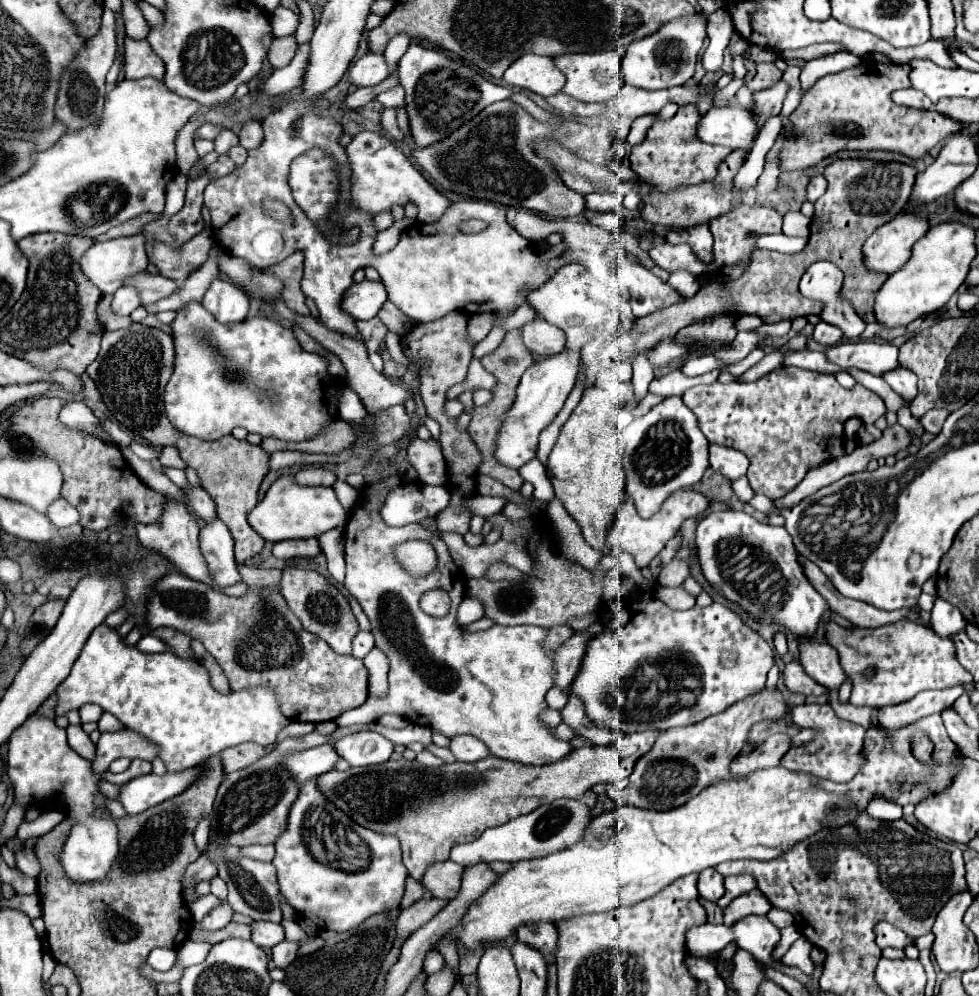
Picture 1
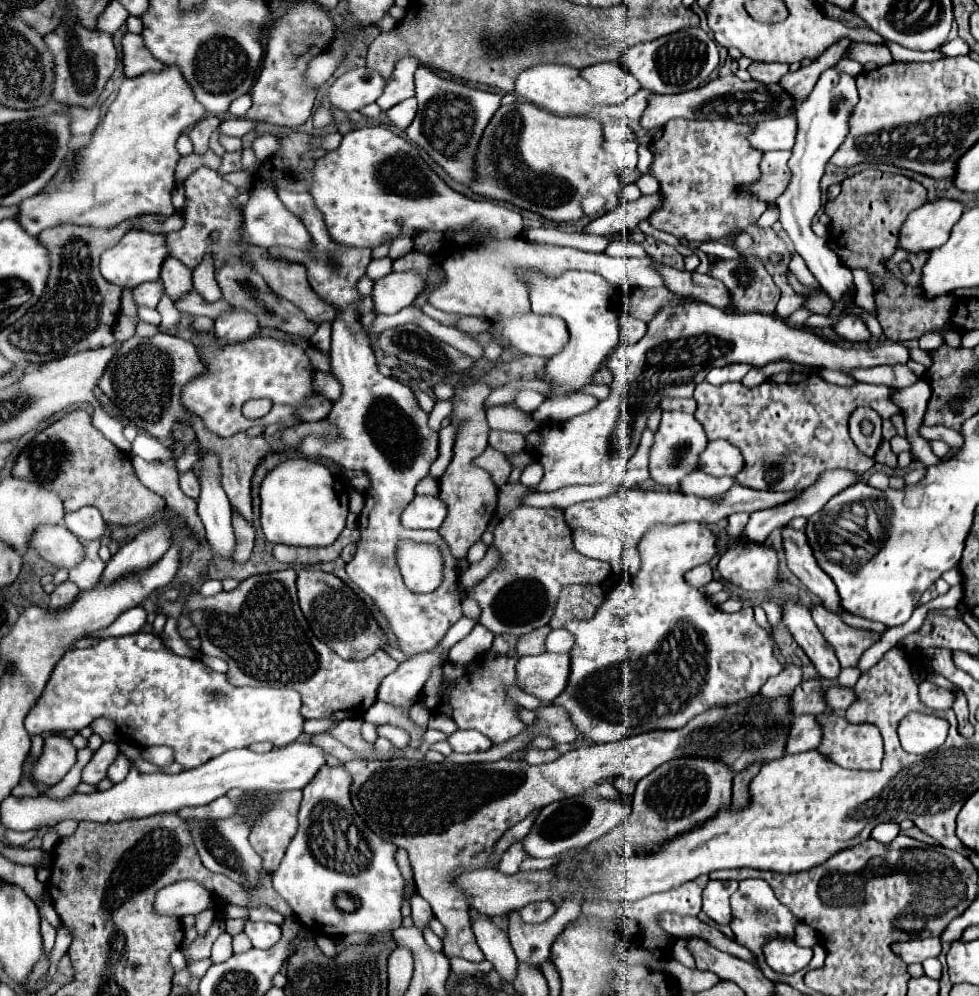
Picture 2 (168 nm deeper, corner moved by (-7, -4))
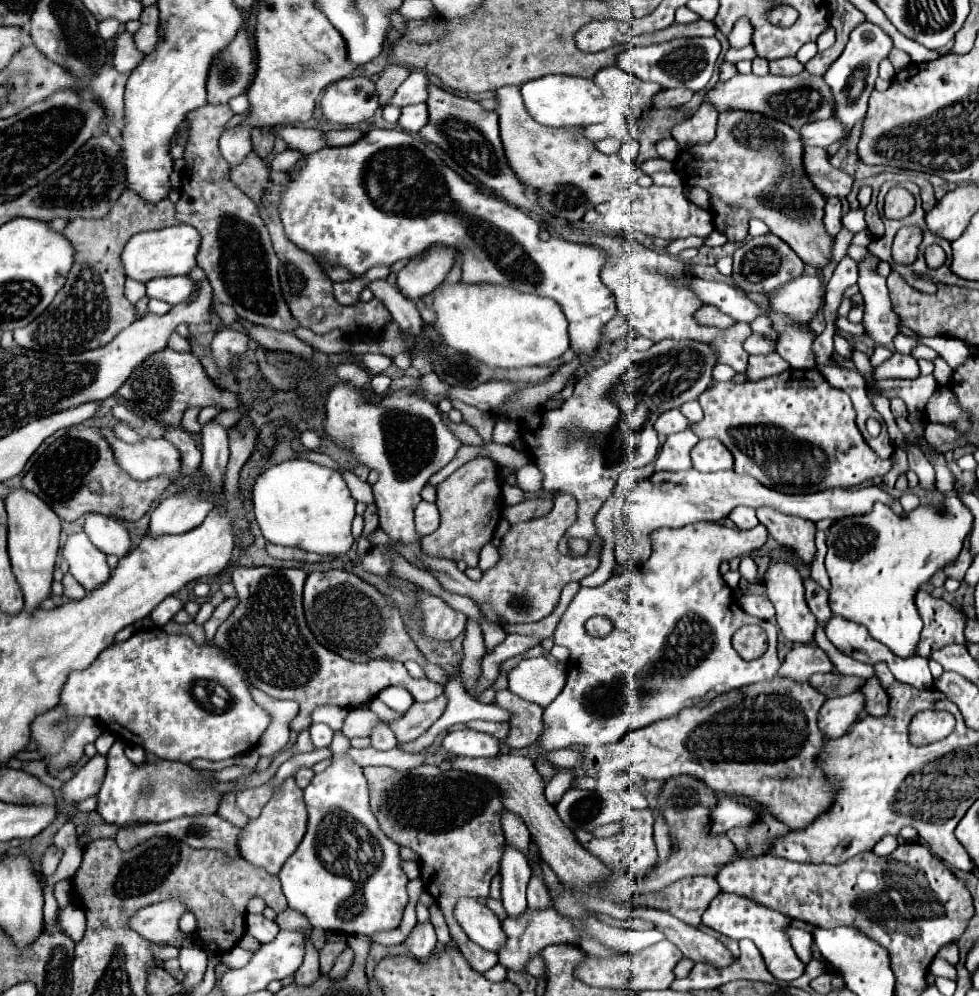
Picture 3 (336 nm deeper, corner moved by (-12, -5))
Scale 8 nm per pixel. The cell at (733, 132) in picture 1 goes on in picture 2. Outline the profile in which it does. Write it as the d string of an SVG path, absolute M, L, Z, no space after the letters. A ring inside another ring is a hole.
M781 117L763 123L755 123L755 133L751 135L751 145L757 149L793 149L797 135L797 119Z

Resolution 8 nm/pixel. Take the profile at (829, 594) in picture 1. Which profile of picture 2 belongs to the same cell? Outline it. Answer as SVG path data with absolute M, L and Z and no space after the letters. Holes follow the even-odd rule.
M785 525L781 529L781 537L783 537L783 549L785 549L785 557L787 557L787 567L791 569L791 573L811 591L815 593L821 603L837 613L841 611L839 605L839 595L835 593L835 583L831 581L831 577L817 565L813 551L807 543L807 535L805 531L797 531L789 525Z

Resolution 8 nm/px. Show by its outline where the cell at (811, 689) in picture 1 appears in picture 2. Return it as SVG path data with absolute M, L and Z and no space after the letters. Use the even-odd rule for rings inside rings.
M835 685L835 687L829 687L827 689L827 703L831 709L847 709L849 705L853 705L857 701L857 695L855 695L855 689L849 689L849 687L843 687L843 685Z

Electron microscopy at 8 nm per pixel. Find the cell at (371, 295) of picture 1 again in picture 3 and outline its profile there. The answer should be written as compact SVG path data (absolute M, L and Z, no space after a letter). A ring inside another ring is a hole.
M434 248L430 252L424 252L420 258L410 260L396 276L396 284L404 298L416 302L424 294L434 292L450 272L454 256L454 248Z

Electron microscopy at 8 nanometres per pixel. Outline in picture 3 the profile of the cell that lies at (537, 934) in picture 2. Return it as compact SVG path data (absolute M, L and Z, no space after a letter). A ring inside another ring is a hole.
M506 844L506 852L500 864L502 876L502 904L510 918L520 918L526 910L526 886L532 876L532 868L526 856Z

